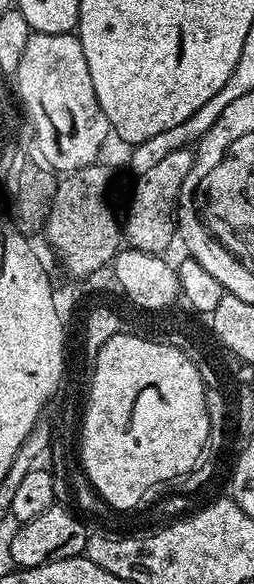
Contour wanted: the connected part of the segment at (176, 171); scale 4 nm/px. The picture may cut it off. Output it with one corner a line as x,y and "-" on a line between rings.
191,148
175,149
170,151
170,155
166,155
166,159
154,163
154,167
150,167
150,171
146,171
146,175
135,182
136,194
128,205
128,218
122,221
122,237
131,248
157,255
165,252
163,249
171,243
176,229
178,233
176,213
178,214
178,202
182,196
180,188
192,177
193,160

